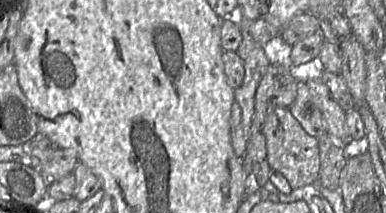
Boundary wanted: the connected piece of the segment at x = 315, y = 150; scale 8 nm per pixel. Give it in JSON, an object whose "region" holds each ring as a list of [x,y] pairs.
{"region":[[[276,107],[273,109],[260,131],[266,137],[267,161],[272,171],[281,173],[292,189],[316,182],[320,168],[318,139],[303,129],[289,108]]]}

